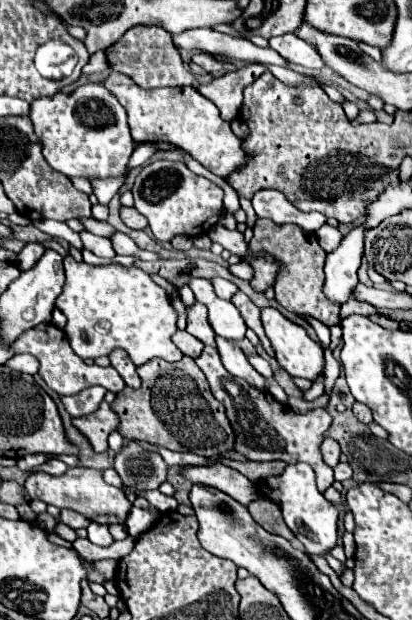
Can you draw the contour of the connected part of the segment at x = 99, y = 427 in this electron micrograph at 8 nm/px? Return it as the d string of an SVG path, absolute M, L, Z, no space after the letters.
M103 401L95 413L73 419L73 425L91 441L95 451L105 451L107 437L111 431L117 429L117 421L117 413L111 409L107 401Z

